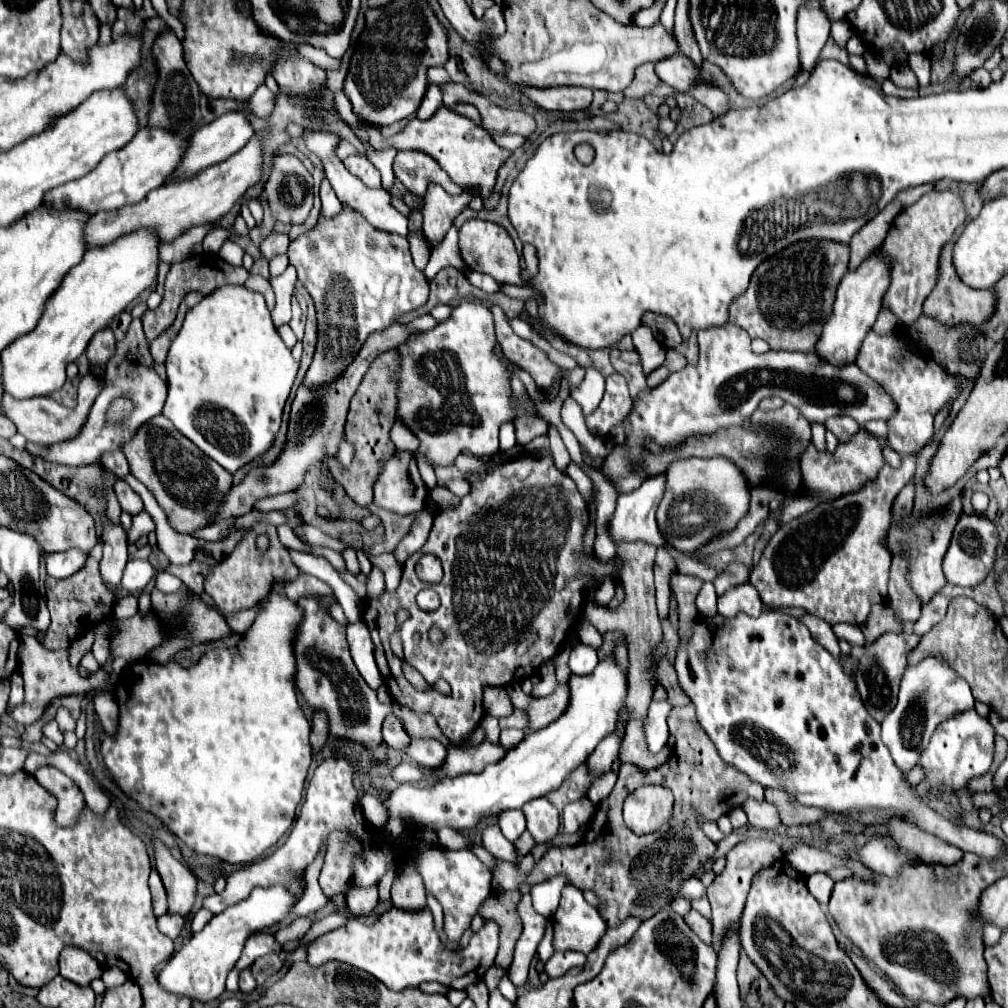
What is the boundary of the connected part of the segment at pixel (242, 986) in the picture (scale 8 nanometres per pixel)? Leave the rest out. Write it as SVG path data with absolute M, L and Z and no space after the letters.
M243 970L239 974L239 990L241 992L253 992L255 988L255 978L251 976L251 970Z

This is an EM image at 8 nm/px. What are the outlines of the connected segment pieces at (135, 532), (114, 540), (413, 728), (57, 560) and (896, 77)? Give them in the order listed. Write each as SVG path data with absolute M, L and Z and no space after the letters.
M143 510L143 512L139 512L139 514L135 514L135 516L133 516L131 528L127 530L127 542L129 542L129 544L131 544L131 542L137 542L137 538L139 538L139 536L149 534L151 530L155 530L155 524L153 524L151 516Z
M105 520L103 530L103 558L101 558L101 578L109 588L117 588L121 582L123 568L127 564L127 542L125 542L125 530L121 526L113 526L109 520Z
M393 702L393 714L403 722L403 728L409 736L415 738L437 738L443 742L443 746L449 746L451 742L441 734L435 718L430 713L416 714L413 710L407 710L407 706L399 706L399 702Z
M67 550L63 554L57 554L57 552L55 554L43 554L43 558L45 558L47 576L61 580L61 578L69 578L79 568L83 568L87 554L81 550Z
M907 64L896 65L895 70L890 70L889 78L899 87L916 89L919 87L918 80Z

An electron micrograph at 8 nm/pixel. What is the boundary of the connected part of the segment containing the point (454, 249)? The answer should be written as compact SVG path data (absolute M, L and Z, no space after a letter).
M454 224L449 228L445 240L439 244L437 250L431 252L429 258L429 266L423 270L427 280L433 280L433 276L439 272L439 268L445 266L455 266L455 268L465 268L463 266L463 258L459 254L458 231Z

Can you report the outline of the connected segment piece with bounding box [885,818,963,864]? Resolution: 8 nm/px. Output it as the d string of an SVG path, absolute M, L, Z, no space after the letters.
M887 818L885 824L887 824L893 840L905 836L905 842L899 844L901 848L911 850L927 864L953 864L963 856L963 852L959 848L955 848L939 838L933 838L931 834L919 830L917 826L911 826L905 820L901 820L901 824L899 824L897 818Z

